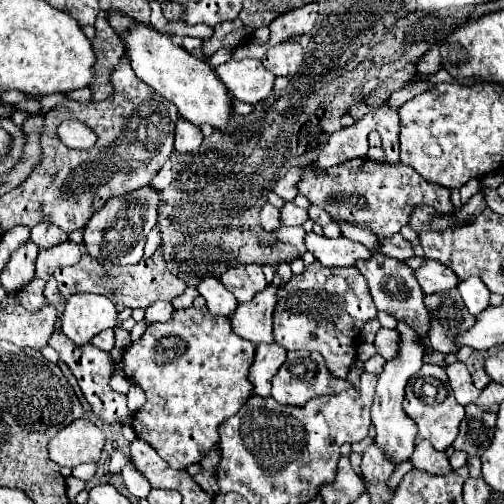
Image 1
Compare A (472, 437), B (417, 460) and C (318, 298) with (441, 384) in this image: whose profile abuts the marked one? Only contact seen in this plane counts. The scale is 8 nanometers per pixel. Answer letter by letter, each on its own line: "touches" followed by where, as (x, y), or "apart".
A: touches (459, 425)
B: touches (431, 444)
C: apart

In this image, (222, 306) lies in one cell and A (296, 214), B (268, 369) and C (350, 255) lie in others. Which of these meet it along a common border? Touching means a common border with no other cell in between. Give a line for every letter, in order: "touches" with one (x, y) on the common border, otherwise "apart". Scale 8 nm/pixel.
A: apart
B: apart
C: apart

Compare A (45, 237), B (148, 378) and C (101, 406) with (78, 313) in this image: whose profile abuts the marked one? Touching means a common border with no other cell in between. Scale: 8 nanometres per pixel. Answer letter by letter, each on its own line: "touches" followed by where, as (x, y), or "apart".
A: apart
B: apart
C: touches (72, 340)

